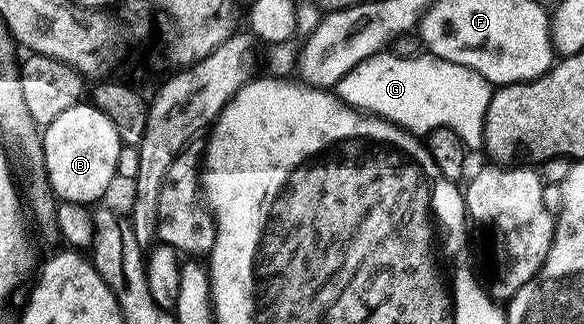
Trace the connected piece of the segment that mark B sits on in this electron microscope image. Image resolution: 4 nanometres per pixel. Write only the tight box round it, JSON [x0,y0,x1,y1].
[41,102,123,206]

